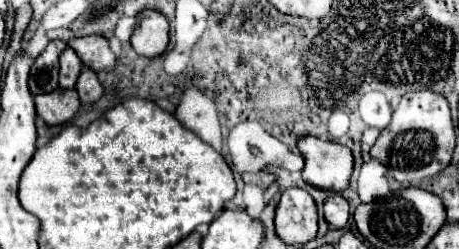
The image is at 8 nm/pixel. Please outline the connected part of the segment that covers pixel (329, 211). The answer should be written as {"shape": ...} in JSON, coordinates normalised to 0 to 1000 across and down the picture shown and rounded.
{"shape":[[[717,783],[708,807],[708,888],[725,912],[725,920],[743,920],[752,912],[760,880],[760,815],[739,783]]]}

